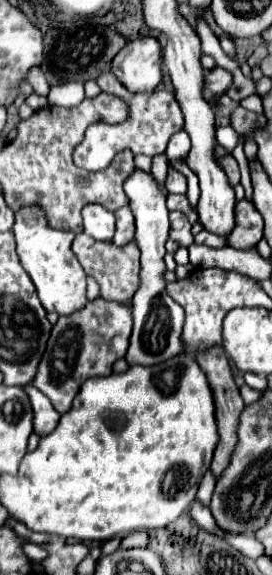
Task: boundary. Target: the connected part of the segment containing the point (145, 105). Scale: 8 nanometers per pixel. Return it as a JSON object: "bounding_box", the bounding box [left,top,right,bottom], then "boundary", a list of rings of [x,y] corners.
{"bounding_box":[73,73,184,171],"boundary":[[[111,73],[99,75],[97,85],[101,87],[101,91],[105,91],[105,93],[109,93],[109,95],[115,95],[115,97],[119,97],[121,101],[125,101],[125,105],[127,105],[127,109],[129,109],[129,117],[127,117],[123,123],[117,123],[117,125],[91,125],[91,127],[85,131],[85,139],[83,139],[83,141],[79,143],[79,147],[75,147],[75,151],[73,151],[73,163],[75,163],[77,167],[81,167],[81,169],[87,169],[87,171],[101,171],[101,169],[105,169],[105,167],[111,163],[111,159],[115,157],[115,153],[123,151],[125,147],[131,149],[133,153],[143,153],[143,155],[149,155],[149,157],[161,155],[161,153],[165,151],[165,147],[167,147],[169,137],[171,137],[173,133],[177,133],[177,131],[184,126],[184,116],[176,98],[173,97],[173,93],[172,100],[171,93],[169,94],[170,98],[167,92],[167,97],[165,97],[165,91],[129,93]]]}

